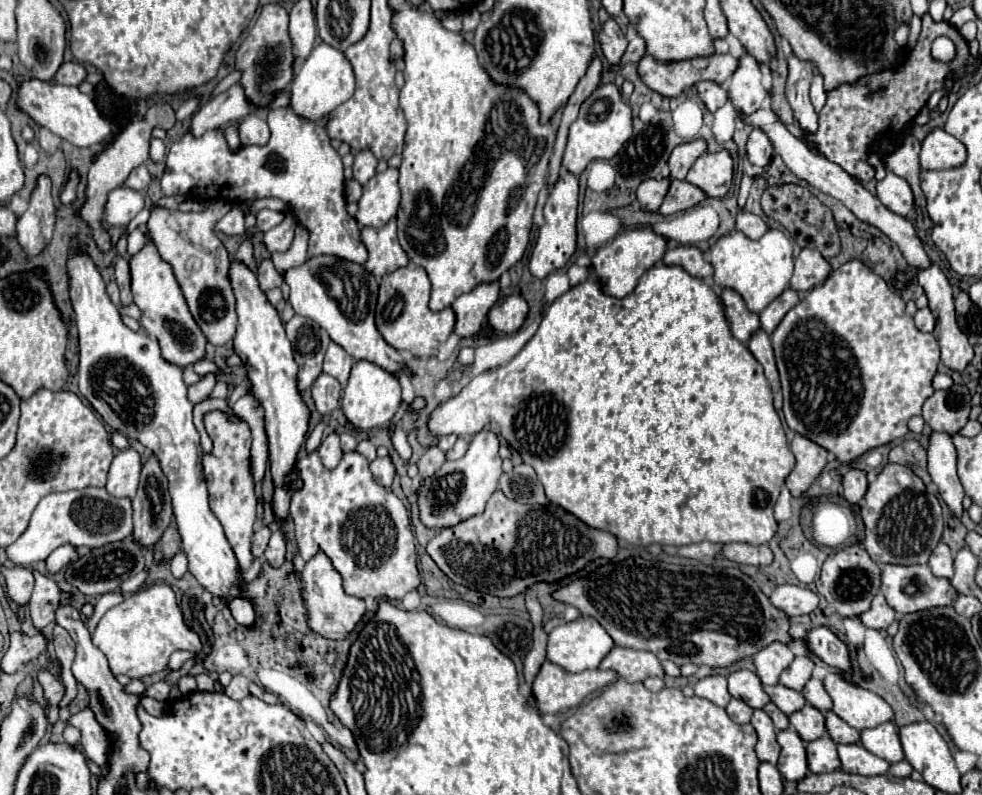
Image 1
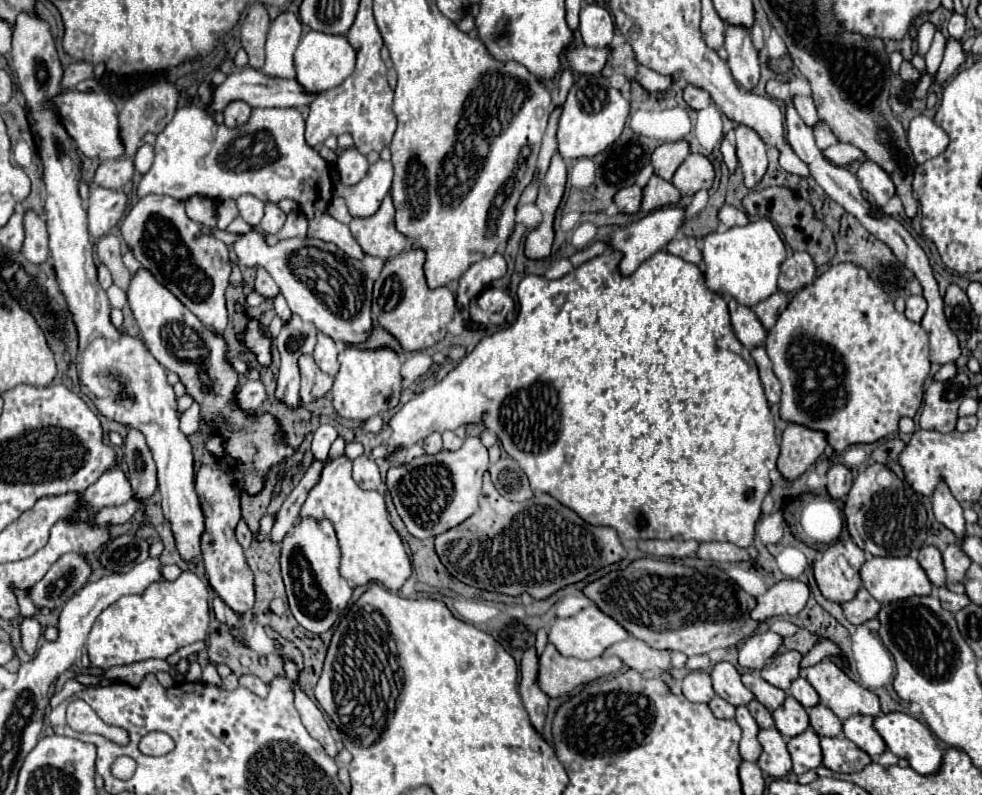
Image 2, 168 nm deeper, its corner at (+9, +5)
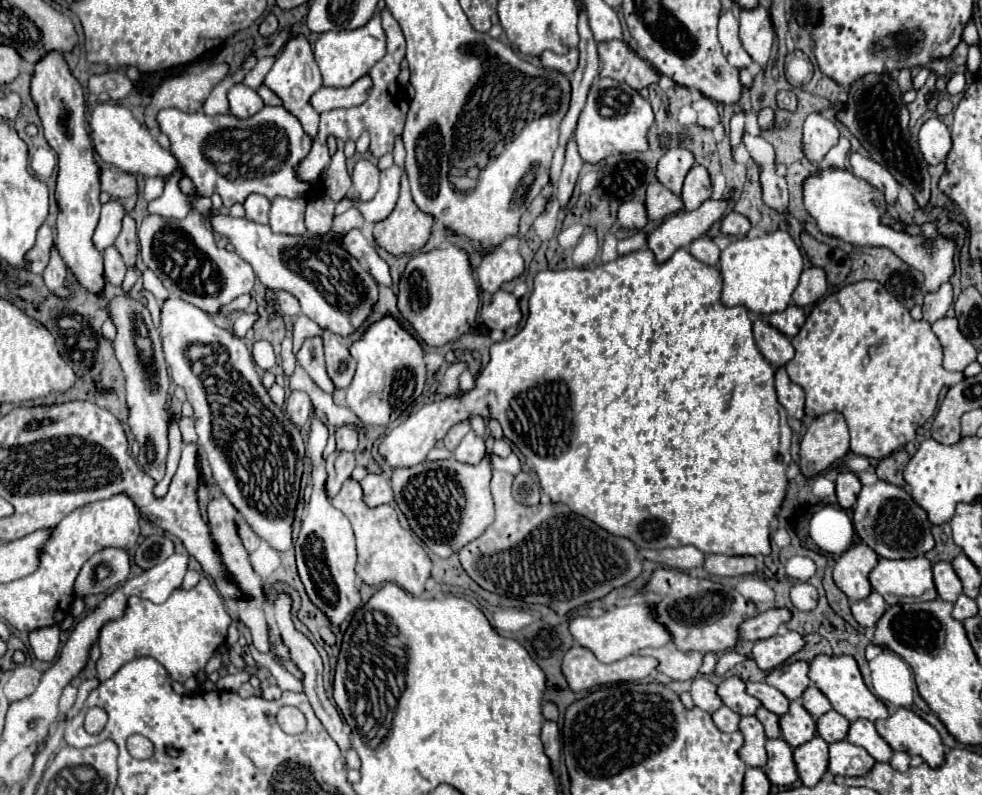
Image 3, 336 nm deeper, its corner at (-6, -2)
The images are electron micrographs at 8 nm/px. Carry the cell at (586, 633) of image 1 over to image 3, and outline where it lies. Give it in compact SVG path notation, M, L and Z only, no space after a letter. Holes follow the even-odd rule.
M646 603L614 607L600 617L576 617L570 621L570 633L578 645L590 649L602 663L620 661L644 647L662 647L672 639L670 633L652 617L652 611L648 609Z

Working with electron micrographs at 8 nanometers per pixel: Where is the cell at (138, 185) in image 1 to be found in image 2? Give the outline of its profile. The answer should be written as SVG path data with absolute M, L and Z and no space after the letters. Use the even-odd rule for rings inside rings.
M127 156L117 158L117 160L103 162L103 164L97 168L97 172L95 172L93 186L119 190L119 188L123 188L123 186L131 180L133 172L135 172L133 160L131 160L131 158L127 158Z

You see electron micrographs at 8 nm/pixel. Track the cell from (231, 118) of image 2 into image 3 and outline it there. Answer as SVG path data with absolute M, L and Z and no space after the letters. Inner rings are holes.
M242 83L234 85L230 91L228 91L228 101L230 101L230 113L238 119L248 119L252 115L256 115L264 103L262 99L258 97L258 93Z

